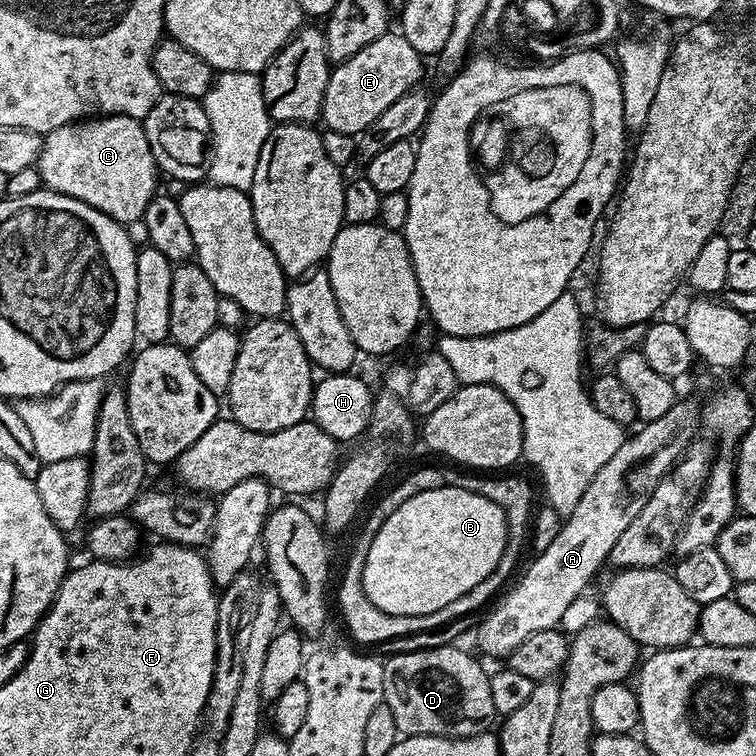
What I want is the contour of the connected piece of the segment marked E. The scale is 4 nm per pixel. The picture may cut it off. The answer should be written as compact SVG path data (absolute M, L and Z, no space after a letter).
M389 30L382 38L362 46L354 58L343 60L329 71L326 94L322 102L323 127L329 132L358 137L367 131L380 114L386 113L398 98L402 98L421 82L425 61L418 50L406 42L403 34Z

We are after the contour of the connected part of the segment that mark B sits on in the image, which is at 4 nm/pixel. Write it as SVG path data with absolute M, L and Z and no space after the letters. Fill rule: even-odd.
M446 483L442 488L425 490L407 499L386 519L370 545L370 554L362 570L362 586L366 588L367 598L372 601L377 599L372 580L384 584L384 592L388 596L396 592L400 601L394 606L394 612L398 615L434 614L438 610L437 606L445 608L450 606L452 600L463 601L464 595L474 591L483 580L484 583L491 581L492 572L498 566L507 545L508 527L502 507L490 502L490 498L482 498L482 494L474 494ZM416 595L425 596L432 604L420 600L416 606L412 605L411 600Z

